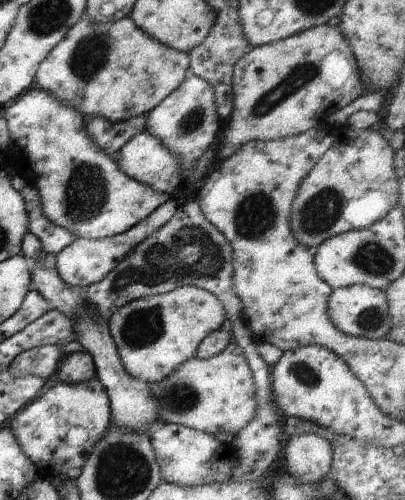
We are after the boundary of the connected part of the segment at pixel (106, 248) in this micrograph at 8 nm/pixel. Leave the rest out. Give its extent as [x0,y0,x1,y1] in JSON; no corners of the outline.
[56,197,178,287]

